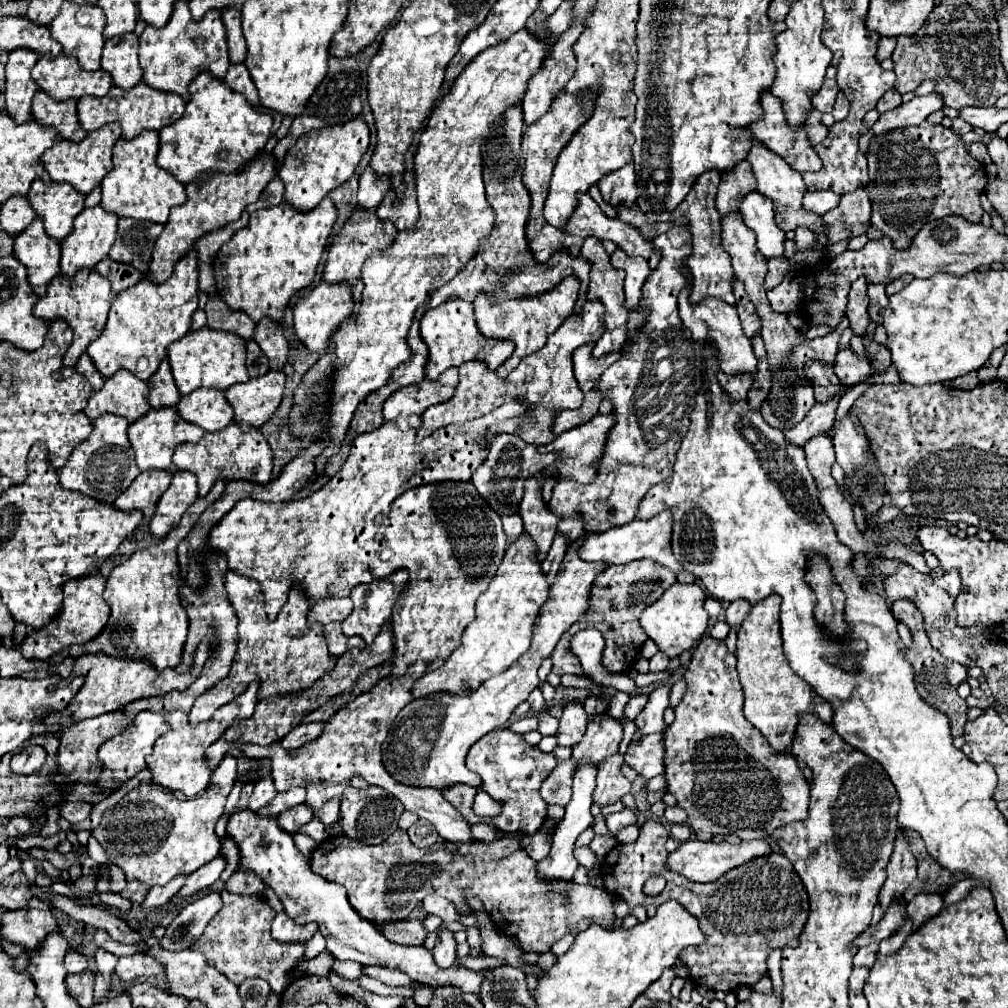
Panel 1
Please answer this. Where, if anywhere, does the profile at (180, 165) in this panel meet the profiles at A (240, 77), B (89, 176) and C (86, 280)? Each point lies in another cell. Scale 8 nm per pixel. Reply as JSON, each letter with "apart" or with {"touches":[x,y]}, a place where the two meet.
{"A":{"touches":[236,92]},"B":"apart","C":"apart"}

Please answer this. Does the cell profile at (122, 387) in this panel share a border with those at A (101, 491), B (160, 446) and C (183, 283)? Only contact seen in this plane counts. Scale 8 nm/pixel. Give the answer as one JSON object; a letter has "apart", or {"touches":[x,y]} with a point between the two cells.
{"A":{"touches":[113,414]},"B":{"touches":[142,416]},"C":{"touches":[130,373]}}

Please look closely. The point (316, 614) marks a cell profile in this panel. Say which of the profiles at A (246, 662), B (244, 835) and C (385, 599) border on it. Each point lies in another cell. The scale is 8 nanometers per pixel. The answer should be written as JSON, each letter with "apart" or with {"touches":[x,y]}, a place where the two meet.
{"A":{"touches":[308,622]},"B":"apart","C":{"touches":[352,608]}}

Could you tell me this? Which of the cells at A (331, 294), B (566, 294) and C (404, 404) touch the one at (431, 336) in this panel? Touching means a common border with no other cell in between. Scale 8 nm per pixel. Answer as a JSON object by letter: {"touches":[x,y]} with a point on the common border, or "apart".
{"A":"apart","B":{"touches":[492,338]},"C":{"touches":[441,372]}}

